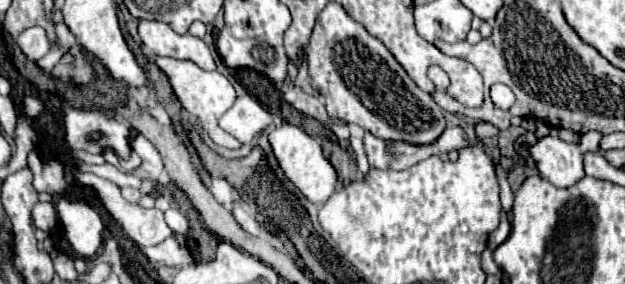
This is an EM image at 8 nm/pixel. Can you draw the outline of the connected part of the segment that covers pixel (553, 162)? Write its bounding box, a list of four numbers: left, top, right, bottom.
[526,132,600,188]

